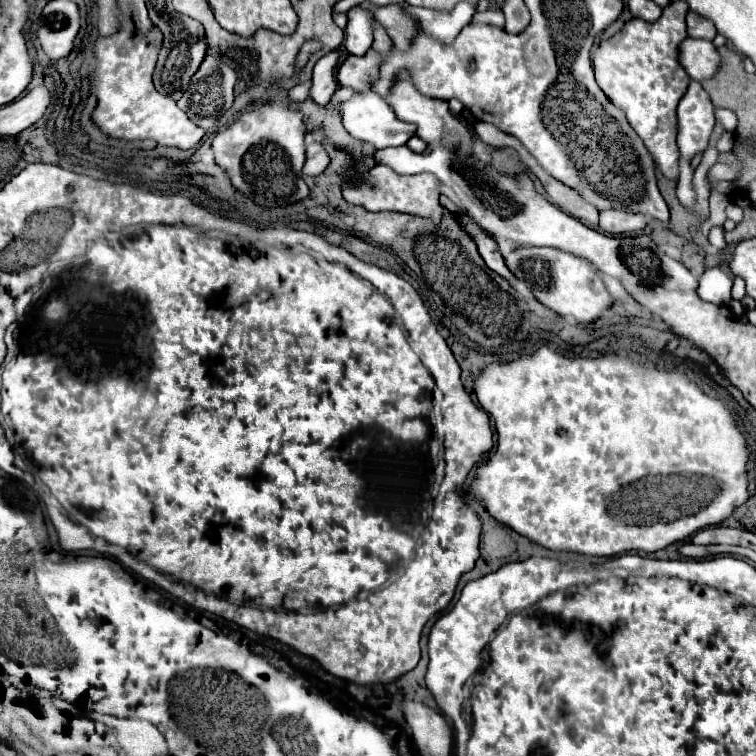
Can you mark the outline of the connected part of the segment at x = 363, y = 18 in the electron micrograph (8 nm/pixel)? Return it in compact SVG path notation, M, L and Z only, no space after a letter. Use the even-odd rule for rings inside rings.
M351 8L347 16L349 22L345 28L345 50L353 56L365 56L373 44L373 14L369 10Z

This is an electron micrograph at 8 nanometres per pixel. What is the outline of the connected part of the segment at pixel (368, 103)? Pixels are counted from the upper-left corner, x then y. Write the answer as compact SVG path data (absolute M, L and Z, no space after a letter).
M371 90L355 94L353 98L341 102L339 112L341 112L341 118L343 118L345 130L353 138L363 140L367 144L373 144L377 150L387 148L387 146L403 146L415 134L415 126L397 120L395 114L393 114L393 110L389 108L389 104L381 96L377 96L375 92L371 92Z

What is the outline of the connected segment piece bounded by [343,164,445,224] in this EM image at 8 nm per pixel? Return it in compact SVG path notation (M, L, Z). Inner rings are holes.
M377 164L371 168L369 178L359 186L349 186L343 190L343 198L351 206L363 206L369 212L381 212L381 210L393 210L393 212L405 212L421 218L429 218L433 224L439 224L445 208L439 202L441 190L439 180L433 174L419 174L419 176L401 176L393 172L389 166Z

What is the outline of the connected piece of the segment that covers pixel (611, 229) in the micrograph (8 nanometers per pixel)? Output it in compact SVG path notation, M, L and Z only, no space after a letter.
M605 210L599 214L599 228L609 236L621 236L645 228L645 218L619 210Z

